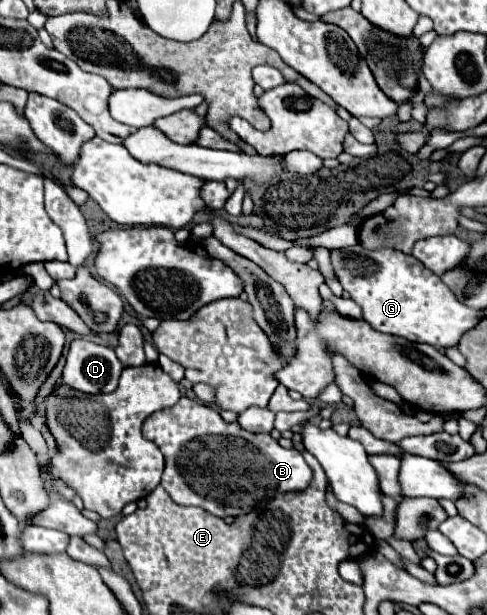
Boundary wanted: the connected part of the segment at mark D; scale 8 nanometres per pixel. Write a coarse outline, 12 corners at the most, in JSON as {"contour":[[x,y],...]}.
{"contour":[[71,342],[63,382],[83,394],[117,388],[113,348]]}

